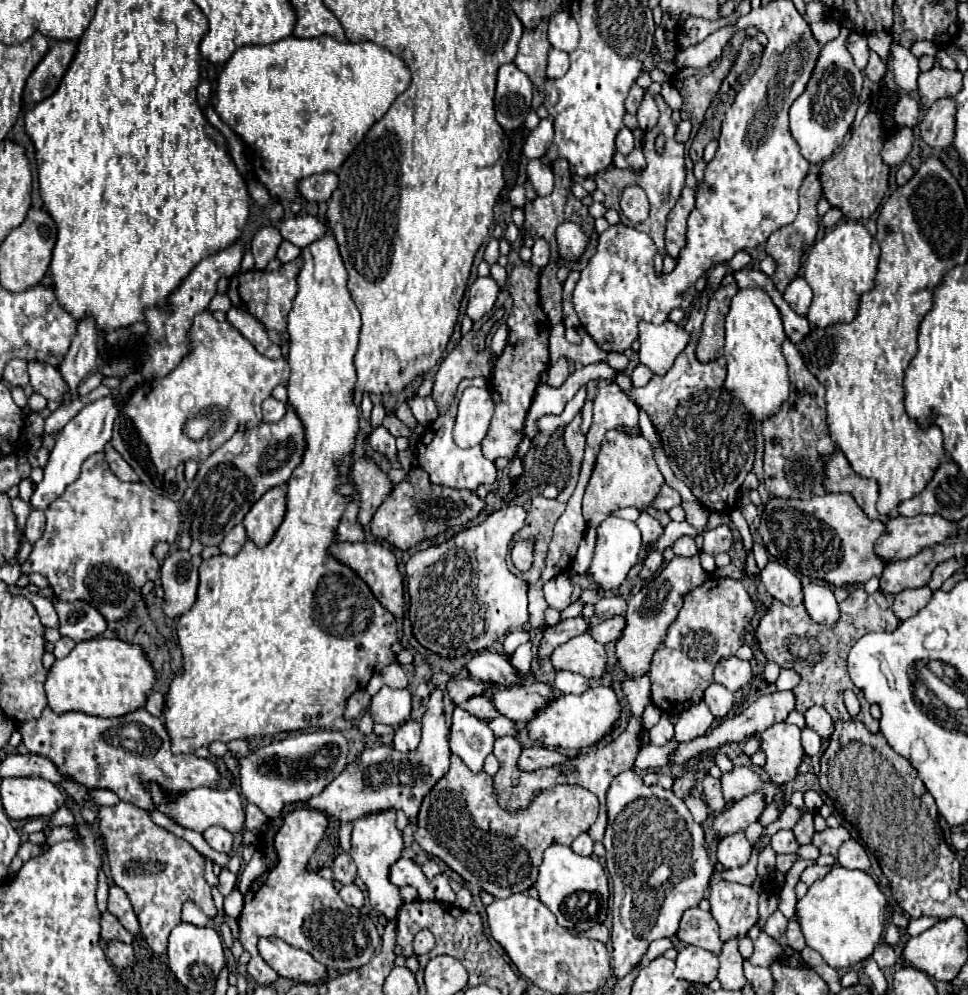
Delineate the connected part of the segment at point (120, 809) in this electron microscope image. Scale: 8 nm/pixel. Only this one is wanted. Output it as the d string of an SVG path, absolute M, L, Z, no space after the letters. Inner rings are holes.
M120 802L112 808L102 806L98 812L98 822L114 884L128 894L144 940L154 952L166 952L168 934L176 924L180 924L184 900L194 900L212 920L218 916L210 886L204 880L204 858L186 840L156 826L146 810L128 802Z

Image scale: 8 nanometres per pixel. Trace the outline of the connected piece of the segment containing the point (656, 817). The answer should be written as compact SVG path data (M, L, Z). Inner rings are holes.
M626 770L612 780L606 800L608 800L608 826L602 844L606 848L606 866L614 884L612 970L618 978L624 978L642 960L650 942L674 936L682 912L698 906L706 898L706 890L714 874L714 862L704 842L704 826L694 822L684 800L680 800L672 790L664 790L658 784L646 786L634 770Z

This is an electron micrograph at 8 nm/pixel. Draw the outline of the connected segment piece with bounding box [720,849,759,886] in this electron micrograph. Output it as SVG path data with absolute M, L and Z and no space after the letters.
M752 849L750 862L744 864L742 868L736 868L736 870L724 870L720 874L722 880L728 880L728 882L738 882L738 884L744 884L744 886L752 886L752 882L756 880L759 853Z

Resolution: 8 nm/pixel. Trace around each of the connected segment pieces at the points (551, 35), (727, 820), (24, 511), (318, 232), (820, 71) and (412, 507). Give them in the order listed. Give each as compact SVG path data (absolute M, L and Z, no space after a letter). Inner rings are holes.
M562 10L562 12L552 14L552 18L548 22L548 40L554 48L572 52L578 46L578 38L580 38L578 24L570 16L570 12Z
M748 794L748 798L742 798L740 802L732 804L728 810L720 812L714 820L712 830L718 838L742 832L760 818L764 808L766 808L764 794Z
M20 497L11 500L11 508L16 516L17 527L20 532L24 532L26 520L30 514L30 506L24 502Z
M294 216L280 224L280 234L284 240L292 242L298 248L310 246L324 234L326 226L318 216Z
M842 30L838 38L822 46L816 68L810 76L810 82L806 84L804 94L800 94L790 108L792 136L798 142L802 156L810 164L828 160L832 152L842 144L844 136L850 132L860 104L862 82L864 74L852 62L852 54L848 54L848 30Z
M414 468L400 484L394 486L390 496L376 510L370 522L370 532L378 540L384 540L400 550L408 550L422 540L448 532L450 528L460 530L468 526L484 508L486 502L480 500L474 492L436 486L428 480L428 474L422 468Z

